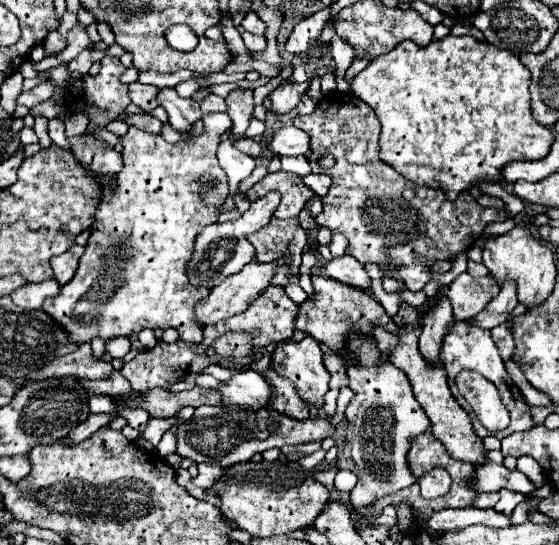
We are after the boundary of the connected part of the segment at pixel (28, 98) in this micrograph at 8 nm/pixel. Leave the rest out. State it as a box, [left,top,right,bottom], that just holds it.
[17,82,55,108]

